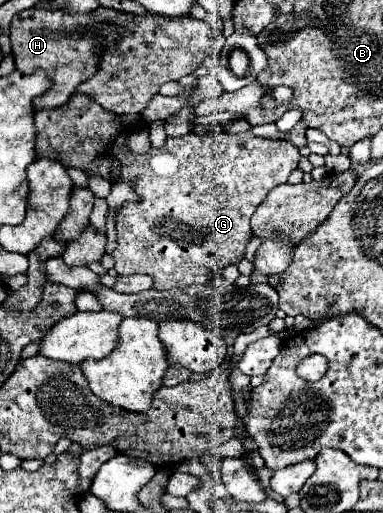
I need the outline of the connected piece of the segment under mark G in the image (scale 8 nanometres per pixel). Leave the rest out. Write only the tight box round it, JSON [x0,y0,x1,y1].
[35,93,301,289]

